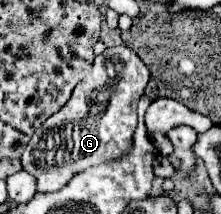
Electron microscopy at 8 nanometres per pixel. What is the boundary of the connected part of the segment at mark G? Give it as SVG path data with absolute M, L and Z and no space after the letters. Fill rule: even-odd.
M126 46L106 48L100 56L96 56L92 72L74 88L74 92L72 92L70 100L64 104L64 108L60 108L60 112L50 116L46 120L46 124L36 130L36 134L32 136L32 140L28 142L28 146L22 154L22 166L26 172L36 176L38 192L56 192L68 180L72 180L72 176L76 176L78 172L82 172L90 166L104 164L104 162L116 162L116 160L120 160L120 156L124 156L124 154L128 154L128 150L132 150L132 136L138 126L136 108L138 108L138 100L142 98L142 94L146 90L148 80L150 80L148 68Z

